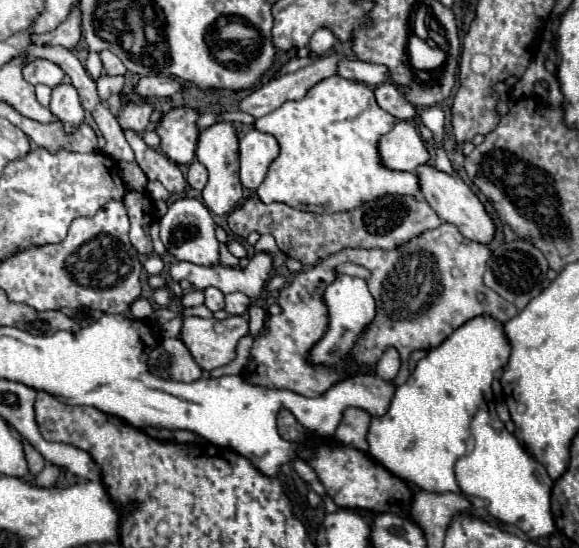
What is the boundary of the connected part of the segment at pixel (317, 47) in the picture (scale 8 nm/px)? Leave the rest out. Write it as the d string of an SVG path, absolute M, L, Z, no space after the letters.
M320 30L320 32L314 32L310 38L312 56L324 56L332 50L332 46L334 46L334 34L330 34L330 32Z

